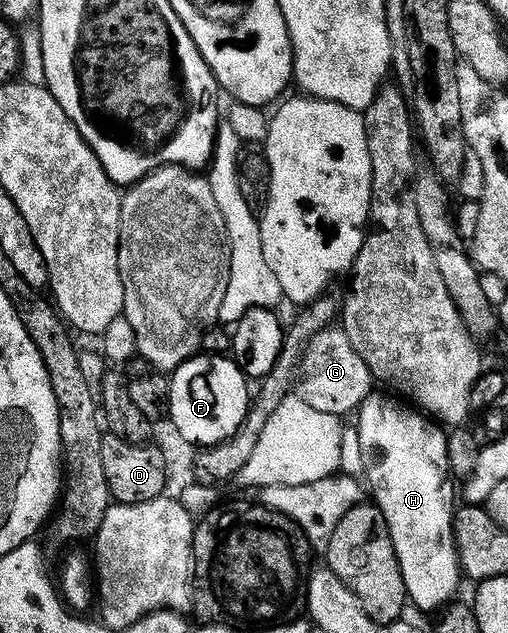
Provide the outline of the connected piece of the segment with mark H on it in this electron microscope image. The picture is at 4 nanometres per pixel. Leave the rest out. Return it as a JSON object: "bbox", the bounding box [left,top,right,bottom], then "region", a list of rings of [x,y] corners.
{"bbox":[354,393,462,611],"region":[[[369,393],[368,398],[354,413],[358,443],[362,443],[364,473],[368,477],[366,485],[369,490],[372,488],[371,500],[382,511],[388,524],[390,539],[398,555],[398,567],[402,571],[402,579],[408,592],[408,601],[420,609],[440,611],[455,598],[452,596],[455,595],[460,581],[462,582],[460,561],[456,557],[456,540],[452,534],[453,482],[448,469],[447,436],[433,418],[415,407],[409,407],[403,400],[384,393]]]}

